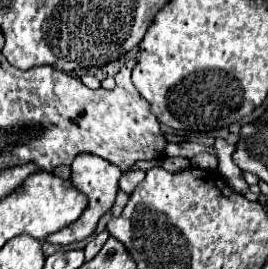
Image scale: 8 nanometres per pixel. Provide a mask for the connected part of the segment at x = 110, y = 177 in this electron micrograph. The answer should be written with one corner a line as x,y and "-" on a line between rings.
79,154
71,164
71,182
73,182
73,186
77,190
81,190
89,198
89,204
83,210
83,214
71,226
67,226
67,230
59,230
59,234
51,234
45,240
51,242
51,244
57,244
57,246
65,246
65,244
71,244
71,242
77,242
77,240
85,240
87,236
91,236
95,232
95,228
97,228
99,218
115,202
115,194
119,190
119,186
117,186
119,178
121,178
121,170
115,164
103,160
103,158
95,156
95,154

